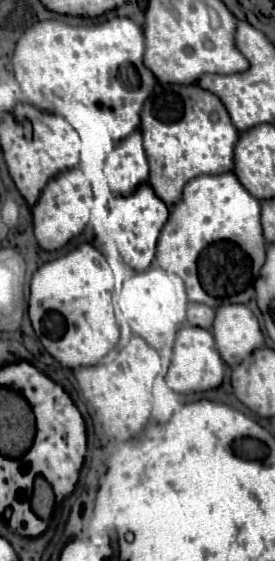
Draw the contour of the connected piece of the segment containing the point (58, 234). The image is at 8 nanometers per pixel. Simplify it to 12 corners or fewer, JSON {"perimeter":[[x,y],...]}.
{"perimeter":[[80,170],[46,184],[32,208],[48,252],[86,228],[92,188]]}

